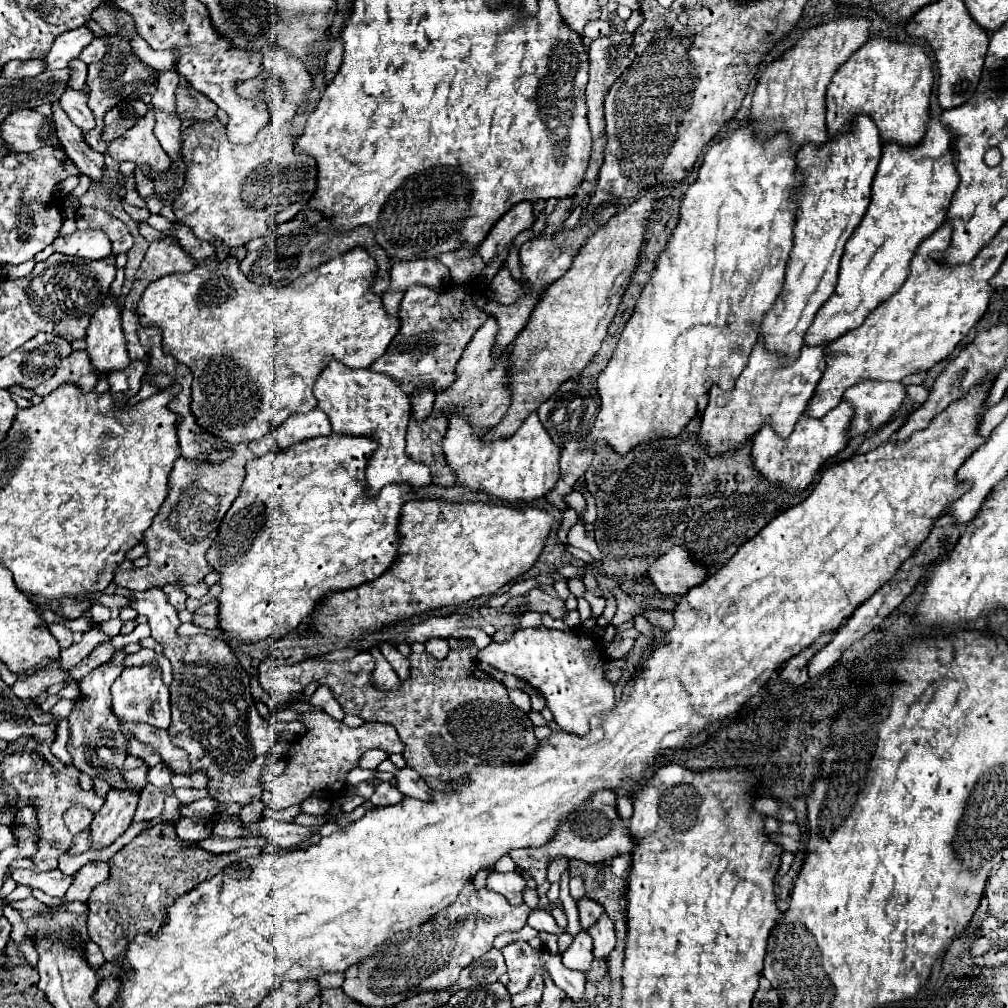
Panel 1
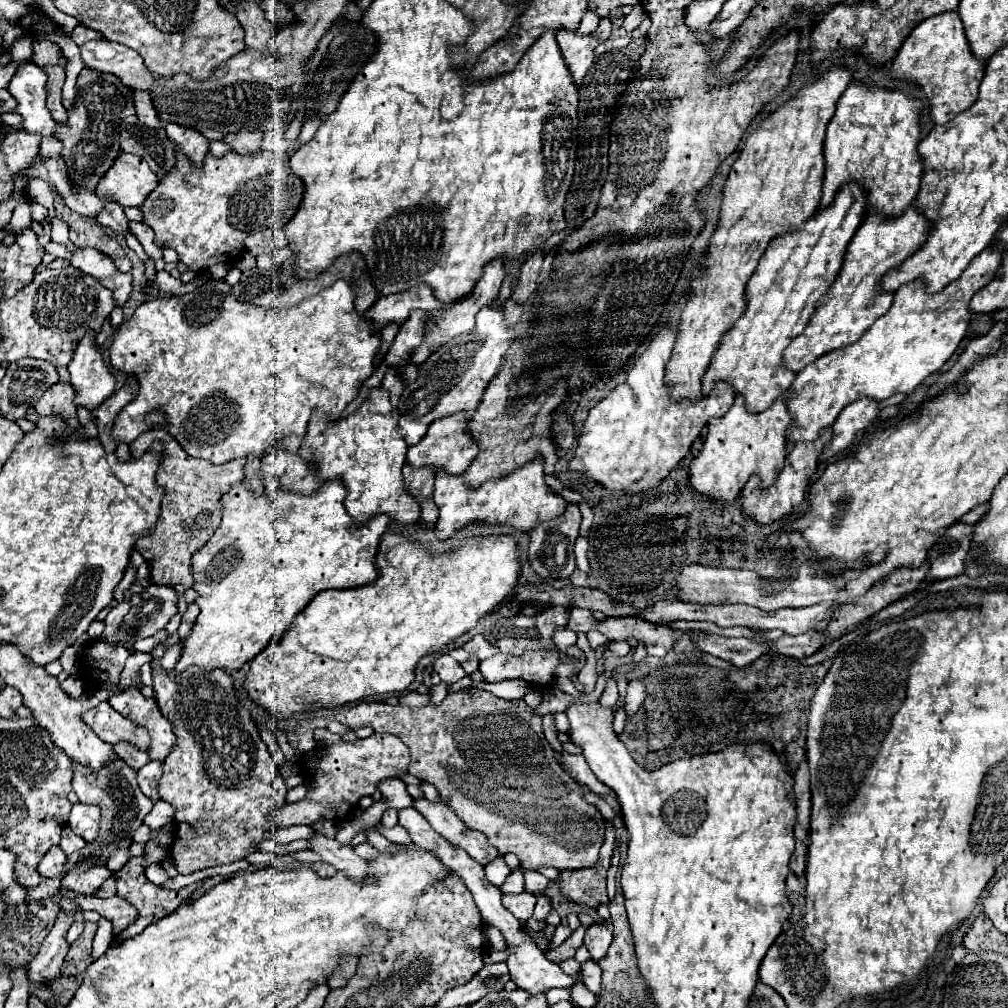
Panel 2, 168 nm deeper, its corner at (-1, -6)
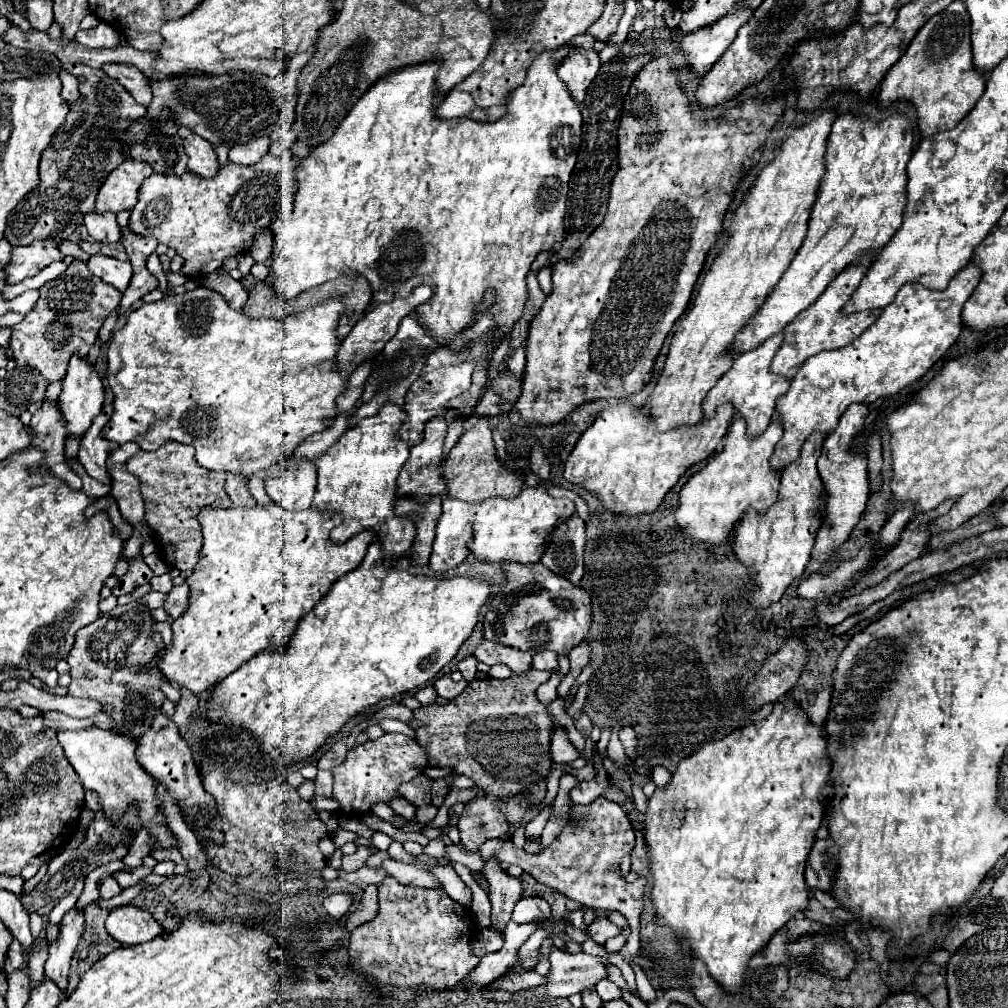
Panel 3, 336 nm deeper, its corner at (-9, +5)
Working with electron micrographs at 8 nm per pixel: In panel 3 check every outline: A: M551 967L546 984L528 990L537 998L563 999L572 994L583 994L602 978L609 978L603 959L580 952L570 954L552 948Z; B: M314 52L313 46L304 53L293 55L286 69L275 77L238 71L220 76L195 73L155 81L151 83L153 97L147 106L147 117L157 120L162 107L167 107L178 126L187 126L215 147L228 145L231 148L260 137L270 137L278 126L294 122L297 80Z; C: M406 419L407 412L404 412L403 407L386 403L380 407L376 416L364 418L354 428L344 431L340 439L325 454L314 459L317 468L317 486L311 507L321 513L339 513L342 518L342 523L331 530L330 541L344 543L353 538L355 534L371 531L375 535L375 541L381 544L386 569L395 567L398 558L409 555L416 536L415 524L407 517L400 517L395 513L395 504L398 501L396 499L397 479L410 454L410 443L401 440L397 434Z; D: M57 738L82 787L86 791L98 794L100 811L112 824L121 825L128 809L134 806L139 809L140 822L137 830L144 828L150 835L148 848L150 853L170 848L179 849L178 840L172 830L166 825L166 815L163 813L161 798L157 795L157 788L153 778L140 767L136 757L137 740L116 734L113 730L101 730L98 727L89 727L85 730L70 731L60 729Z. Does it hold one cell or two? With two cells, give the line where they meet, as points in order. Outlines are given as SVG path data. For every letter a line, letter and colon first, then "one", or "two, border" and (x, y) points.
A: one
B: one
C: one
D: one

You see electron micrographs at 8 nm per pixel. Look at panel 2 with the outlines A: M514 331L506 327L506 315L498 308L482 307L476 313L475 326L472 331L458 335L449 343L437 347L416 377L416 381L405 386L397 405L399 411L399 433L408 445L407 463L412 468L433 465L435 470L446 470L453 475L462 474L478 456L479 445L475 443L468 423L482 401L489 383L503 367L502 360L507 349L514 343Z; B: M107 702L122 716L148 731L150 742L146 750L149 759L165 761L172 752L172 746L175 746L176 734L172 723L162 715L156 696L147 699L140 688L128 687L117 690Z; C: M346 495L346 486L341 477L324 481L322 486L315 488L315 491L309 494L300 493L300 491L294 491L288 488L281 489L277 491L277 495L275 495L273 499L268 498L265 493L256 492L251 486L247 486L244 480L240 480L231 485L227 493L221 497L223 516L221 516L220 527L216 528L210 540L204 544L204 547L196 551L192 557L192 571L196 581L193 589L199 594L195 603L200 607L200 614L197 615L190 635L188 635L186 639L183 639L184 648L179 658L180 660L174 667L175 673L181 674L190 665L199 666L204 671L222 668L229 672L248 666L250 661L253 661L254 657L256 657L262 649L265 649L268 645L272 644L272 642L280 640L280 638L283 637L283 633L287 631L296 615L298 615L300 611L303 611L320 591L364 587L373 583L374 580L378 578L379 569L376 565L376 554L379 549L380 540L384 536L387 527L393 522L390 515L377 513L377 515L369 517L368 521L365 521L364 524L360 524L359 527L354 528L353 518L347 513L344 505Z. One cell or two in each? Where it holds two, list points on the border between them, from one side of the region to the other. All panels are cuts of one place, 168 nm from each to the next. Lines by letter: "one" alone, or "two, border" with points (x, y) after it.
A: two, border (470, 414), (467, 411), (461, 410), (437, 418), (427, 428), (421, 439), (408, 446)
B: one
C: one

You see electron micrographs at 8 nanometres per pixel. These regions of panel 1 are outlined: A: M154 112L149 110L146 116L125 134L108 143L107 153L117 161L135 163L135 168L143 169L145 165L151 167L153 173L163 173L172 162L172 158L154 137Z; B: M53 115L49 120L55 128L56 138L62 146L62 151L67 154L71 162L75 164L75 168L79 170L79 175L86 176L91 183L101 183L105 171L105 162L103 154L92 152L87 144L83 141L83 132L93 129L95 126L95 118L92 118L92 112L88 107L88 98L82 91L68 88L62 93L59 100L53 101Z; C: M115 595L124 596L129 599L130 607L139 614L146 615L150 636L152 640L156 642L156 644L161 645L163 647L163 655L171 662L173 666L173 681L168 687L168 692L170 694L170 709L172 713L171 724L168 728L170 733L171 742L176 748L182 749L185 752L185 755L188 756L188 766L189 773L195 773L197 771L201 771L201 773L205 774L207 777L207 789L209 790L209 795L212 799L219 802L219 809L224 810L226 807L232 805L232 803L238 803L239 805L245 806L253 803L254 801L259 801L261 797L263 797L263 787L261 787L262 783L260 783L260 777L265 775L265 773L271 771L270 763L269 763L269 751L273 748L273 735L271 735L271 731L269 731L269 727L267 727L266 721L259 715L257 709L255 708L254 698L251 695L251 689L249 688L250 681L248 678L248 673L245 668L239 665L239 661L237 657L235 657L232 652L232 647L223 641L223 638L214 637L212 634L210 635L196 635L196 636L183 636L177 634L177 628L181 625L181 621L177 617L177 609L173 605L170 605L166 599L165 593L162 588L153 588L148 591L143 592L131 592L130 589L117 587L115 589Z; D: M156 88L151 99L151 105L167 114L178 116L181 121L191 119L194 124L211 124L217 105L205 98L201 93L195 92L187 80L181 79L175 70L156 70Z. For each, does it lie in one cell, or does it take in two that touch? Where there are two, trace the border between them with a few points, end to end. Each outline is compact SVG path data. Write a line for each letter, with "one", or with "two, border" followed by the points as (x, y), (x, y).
A: one
B: two, border (58, 100), (67, 116), (84, 131)
C: one
D: two, border (181, 79), (174, 90), (174, 110), (176, 115)

